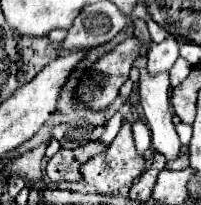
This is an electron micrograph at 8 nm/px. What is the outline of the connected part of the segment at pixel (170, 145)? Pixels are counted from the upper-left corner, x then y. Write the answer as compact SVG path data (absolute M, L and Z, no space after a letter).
M146 56L136 58L134 66L140 68L140 98L144 106L144 116L152 132L152 146L154 150L162 152L168 162L180 156L180 138L172 124L172 110L170 110L170 80L168 72L150 76L146 72Z

